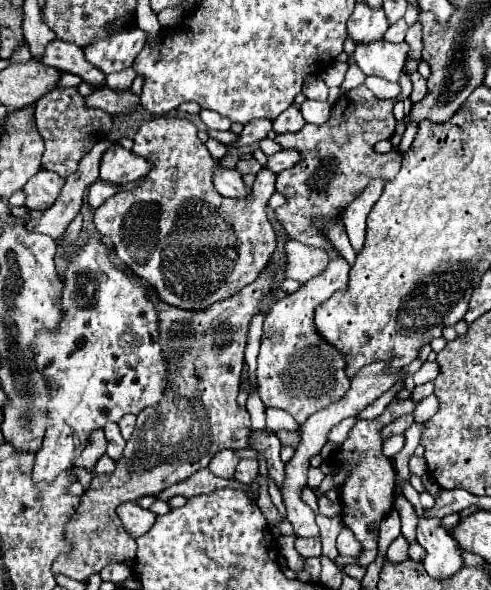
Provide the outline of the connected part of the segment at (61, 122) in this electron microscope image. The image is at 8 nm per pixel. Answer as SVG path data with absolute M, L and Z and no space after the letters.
M54 88L36 102L36 126L46 142L42 168L66 178L76 172L82 156L112 128L112 118L102 110L88 110L76 88Z

